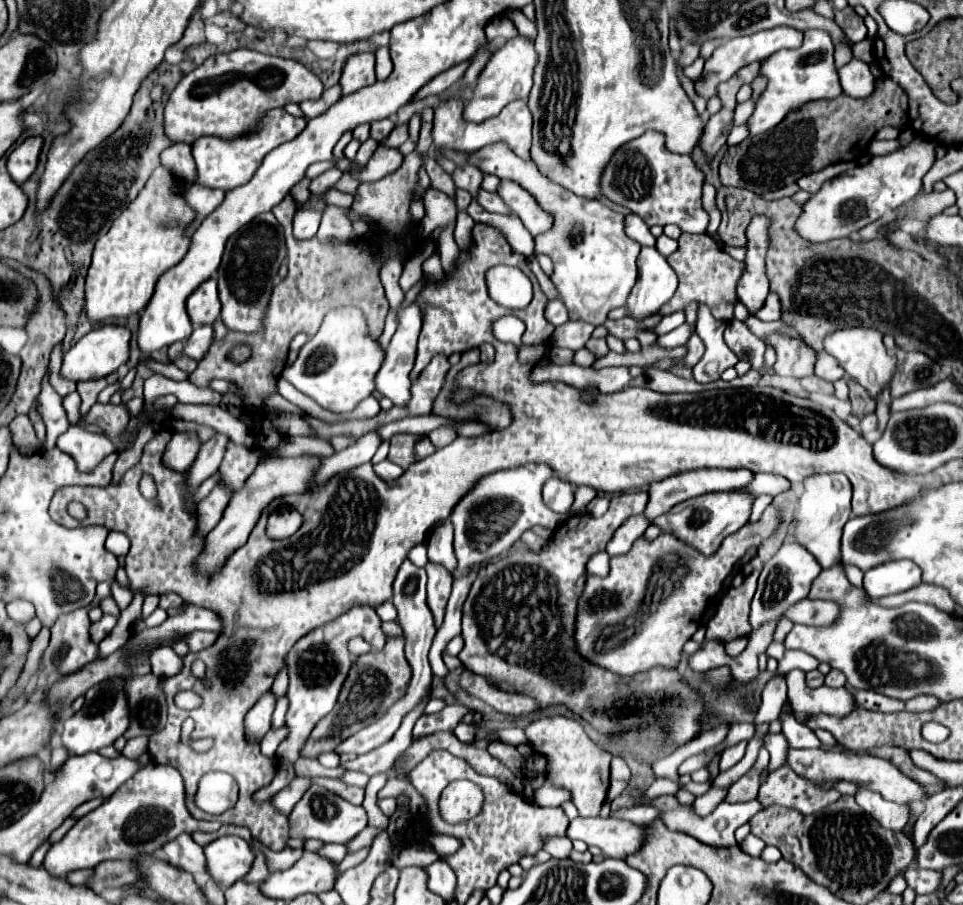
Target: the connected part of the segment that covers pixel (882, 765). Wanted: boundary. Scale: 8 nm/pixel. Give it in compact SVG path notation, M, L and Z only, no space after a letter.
M790 748L786 764L796 774L808 776L810 780L816 780L816 784L820 784L822 788L830 788L834 780L842 778L842 780L850 780L850 782L856 782L860 786L872 788L874 792L880 792L884 796L884 800L896 802L900 806L910 806L912 802L918 802L918 800L926 798L926 792L924 792L922 784L908 778L890 760L870 756L870 754L864 754L864 752L850 752L850 750L824 752L824 750L794 750L794 748Z

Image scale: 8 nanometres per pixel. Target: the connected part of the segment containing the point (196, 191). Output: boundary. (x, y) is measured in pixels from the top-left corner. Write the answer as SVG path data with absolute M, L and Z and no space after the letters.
M192 184L190 190L182 192L184 202L194 210L194 220L184 226L184 236L192 238L192 234L198 230L202 220L212 214L222 202L224 202L226 192L224 190L212 190L212 188L200 188L198 184Z

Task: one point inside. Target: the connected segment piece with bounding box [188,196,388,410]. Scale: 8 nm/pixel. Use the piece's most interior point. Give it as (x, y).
(320, 277)

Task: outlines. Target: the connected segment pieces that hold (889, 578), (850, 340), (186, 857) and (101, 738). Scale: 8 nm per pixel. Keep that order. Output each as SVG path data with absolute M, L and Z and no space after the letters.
M912 560L884 562L864 574L864 590L870 598L898 594L920 584L920 568Z
M854 326L854 328L840 328L836 332L830 332L824 338L824 350L834 356L840 366L846 370L850 378L854 378L858 384L862 384L874 398L876 394L890 382L892 372L896 368L896 360L888 356L884 342L882 342L882 332L874 328L864 328L864 326Z
M180 834L176 836L174 840L166 842L162 848L160 848L160 854L164 860L168 860L172 866L180 868L180 870L186 870L190 872L194 877L194 880L199 886L202 886L202 882L209 880L207 870L204 870L204 852L202 852L202 846L198 846L190 834Z
M106 680L86 692L86 704L62 722L62 746L70 754L86 754L110 746L128 728L128 704L124 702L124 680Z

